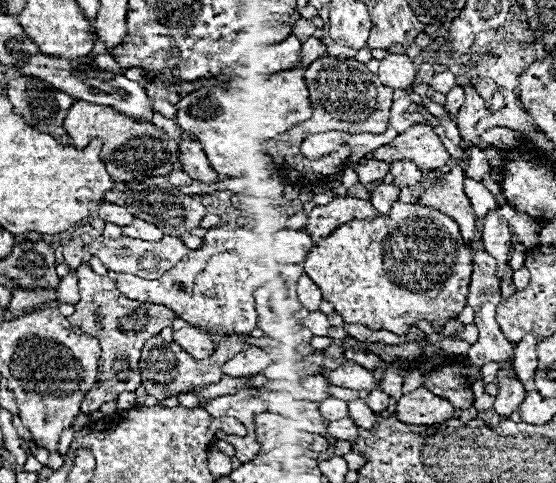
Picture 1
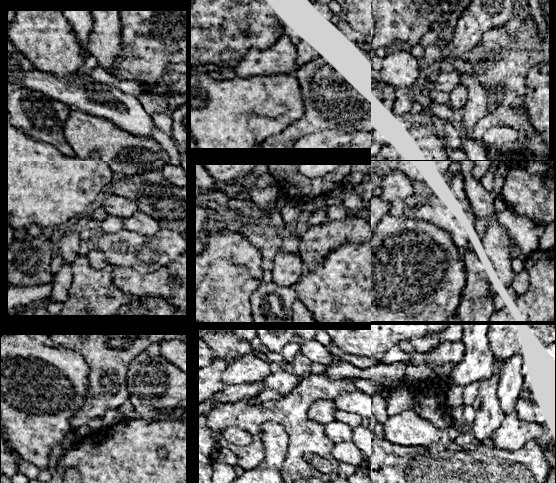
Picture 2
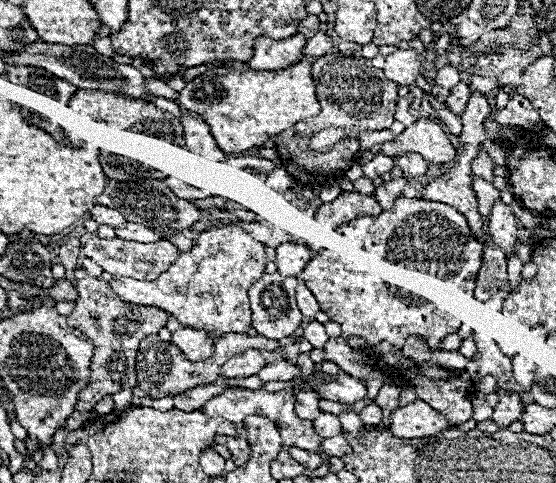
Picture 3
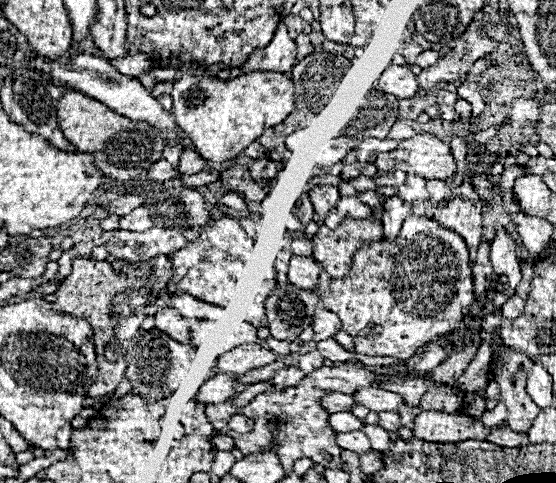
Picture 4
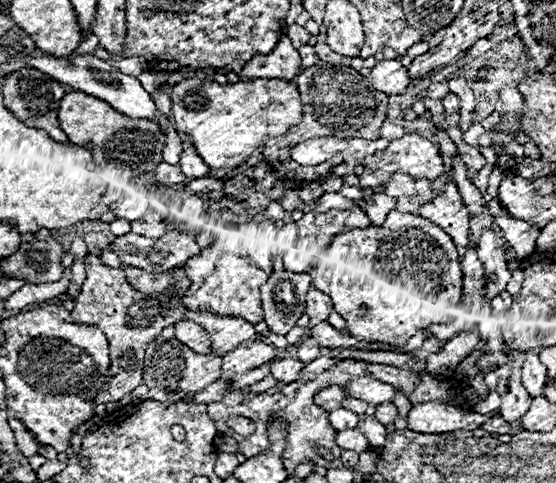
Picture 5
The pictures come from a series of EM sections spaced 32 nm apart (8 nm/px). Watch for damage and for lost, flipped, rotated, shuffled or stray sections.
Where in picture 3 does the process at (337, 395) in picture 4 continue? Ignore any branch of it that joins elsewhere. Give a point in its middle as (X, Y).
(307, 405)

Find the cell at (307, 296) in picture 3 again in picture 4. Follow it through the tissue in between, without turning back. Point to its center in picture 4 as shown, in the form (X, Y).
(327, 324)

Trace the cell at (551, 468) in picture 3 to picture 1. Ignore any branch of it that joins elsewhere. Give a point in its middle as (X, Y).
(526, 467)

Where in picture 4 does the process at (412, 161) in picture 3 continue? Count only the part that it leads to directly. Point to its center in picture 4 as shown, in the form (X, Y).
(415, 188)

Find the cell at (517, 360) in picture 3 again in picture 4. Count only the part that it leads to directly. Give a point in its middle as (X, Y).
(540, 386)

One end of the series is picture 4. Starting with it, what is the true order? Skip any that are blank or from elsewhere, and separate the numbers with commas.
4, 5, 2, 1, 3

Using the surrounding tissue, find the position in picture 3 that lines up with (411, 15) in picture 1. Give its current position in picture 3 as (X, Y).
(416, 12)

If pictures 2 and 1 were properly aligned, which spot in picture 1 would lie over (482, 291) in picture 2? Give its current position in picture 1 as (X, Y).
(487, 284)

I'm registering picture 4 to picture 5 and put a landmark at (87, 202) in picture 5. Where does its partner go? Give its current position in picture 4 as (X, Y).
(78, 203)

